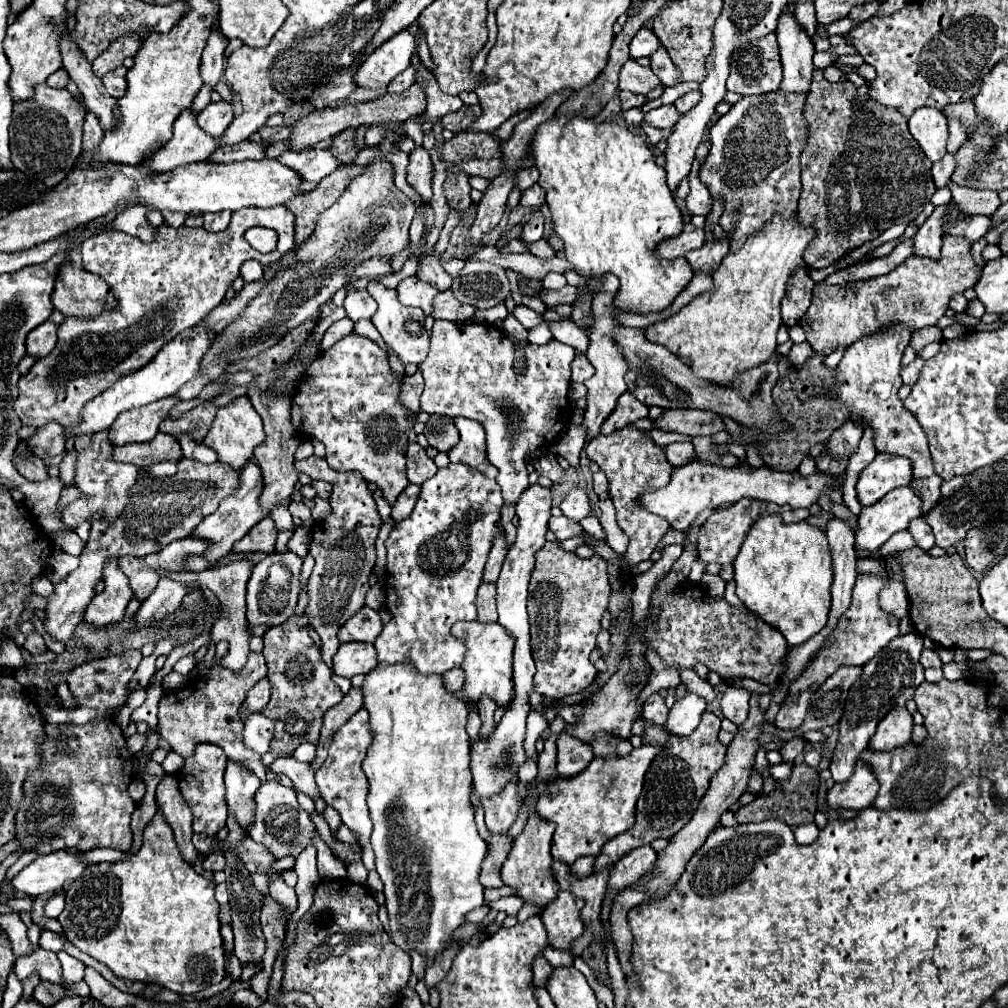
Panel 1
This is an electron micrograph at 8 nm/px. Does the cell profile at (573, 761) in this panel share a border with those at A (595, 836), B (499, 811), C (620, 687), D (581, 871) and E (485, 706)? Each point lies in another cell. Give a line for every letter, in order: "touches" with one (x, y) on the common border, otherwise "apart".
A: touches (578, 772)
B: apart
C: touches (576, 737)
D: apart
E: apart

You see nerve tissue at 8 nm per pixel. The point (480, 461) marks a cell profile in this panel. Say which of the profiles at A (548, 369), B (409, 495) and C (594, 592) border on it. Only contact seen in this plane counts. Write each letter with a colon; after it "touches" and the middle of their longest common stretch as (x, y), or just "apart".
A: touches (485, 440)
B: apart
C: apart

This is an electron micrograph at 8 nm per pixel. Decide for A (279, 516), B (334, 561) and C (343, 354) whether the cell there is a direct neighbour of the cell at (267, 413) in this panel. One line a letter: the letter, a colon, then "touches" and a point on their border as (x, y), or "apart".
A: touches (279, 503)
B: touches (295, 467)
C: touches (292, 422)

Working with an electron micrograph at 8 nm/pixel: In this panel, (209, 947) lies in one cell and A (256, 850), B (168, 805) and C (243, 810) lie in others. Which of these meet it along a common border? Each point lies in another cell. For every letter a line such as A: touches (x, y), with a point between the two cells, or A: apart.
A: apart
B: touches (174, 838)
C: apart

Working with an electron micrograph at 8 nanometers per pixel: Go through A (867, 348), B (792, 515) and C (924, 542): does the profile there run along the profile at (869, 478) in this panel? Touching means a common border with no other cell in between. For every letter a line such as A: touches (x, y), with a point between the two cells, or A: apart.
A: touches (905, 458)
B: apart
C: apart

